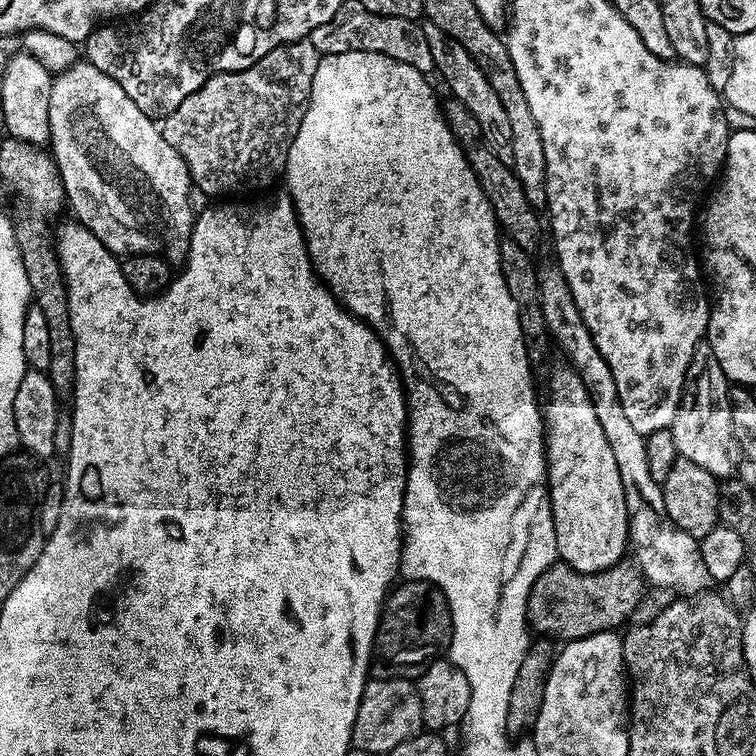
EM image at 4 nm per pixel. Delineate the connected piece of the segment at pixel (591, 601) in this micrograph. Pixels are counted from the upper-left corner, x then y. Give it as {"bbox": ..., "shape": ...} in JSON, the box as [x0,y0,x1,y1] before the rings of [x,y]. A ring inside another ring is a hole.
{"bbox":[528,562,645,642],"shape":[[[557,562],[540,575],[530,590],[528,623],[540,631],[541,637],[560,639],[560,642],[616,630],[640,607],[645,592],[644,574],[635,563],[621,562],[604,572],[579,572],[569,564]]]}

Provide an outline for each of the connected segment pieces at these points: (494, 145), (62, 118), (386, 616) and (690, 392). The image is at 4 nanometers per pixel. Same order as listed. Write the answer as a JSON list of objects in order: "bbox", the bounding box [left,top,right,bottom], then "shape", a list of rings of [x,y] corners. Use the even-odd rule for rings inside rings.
[{"bbox":[420,22,514,165],"shape":[[[424,22],[420,24],[422,34],[426,38],[427,45],[430,46],[430,54],[434,58],[434,69],[444,79],[444,84],[449,88],[451,99],[457,100],[474,116],[474,119],[480,127],[480,140],[487,151],[492,152],[494,158],[500,159],[503,163],[511,165],[514,158],[514,149],[510,142],[510,121],[506,115],[506,110],[502,107],[502,102],[498,99],[498,94],[486,82],[486,74],[466,54],[466,50],[450,34],[438,30],[438,26]]]},{"bbox":[50,62,194,262],"shape":[[[77,62],[59,73],[50,90],[50,151],[64,184],[71,215],[84,224],[117,257],[159,254],[169,262],[183,261],[192,243],[194,211],[190,196],[193,190],[188,163],[166,142],[153,117],[142,114],[114,78],[102,74],[93,64]]]},{"bbox":[370,580,452,680],"shape":[[[404,580],[389,591],[380,615],[370,672],[378,680],[412,680],[447,653],[452,611],[442,589],[425,580]]]},{"bbox":[671,342,742,478],"shape":[[[701,342],[694,350],[694,358],[690,358],[684,379],[684,393],[671,430],[681,460],[694,462],[694,466],[702,466],[702,470],[717,478],[731,477],[737,471],[742,453],[734,434],[730,382],[722,366],[718,366],[714,350],[706,342]]]}]

